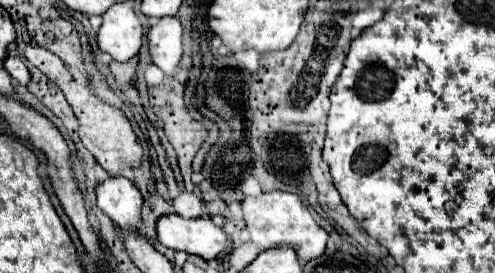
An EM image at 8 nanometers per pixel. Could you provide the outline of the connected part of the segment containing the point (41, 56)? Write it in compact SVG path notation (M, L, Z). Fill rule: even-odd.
M26 47L26 59L62 89L62 93L68 99L76 119L80 121L80 141L82 141L82 145L96 157L96 161L102 165L102 169L108 175L122 175L124 169L128 169L128 167L134 169L134 167L140 165L142 147L136 141L136 135L130 127L130 121L126 119L126 115L118 107L112 107L106 101L100 101L96 95L90 93L90 89L86 85L76 83L74 77L66 71L60 57L56 57L48 49Z

